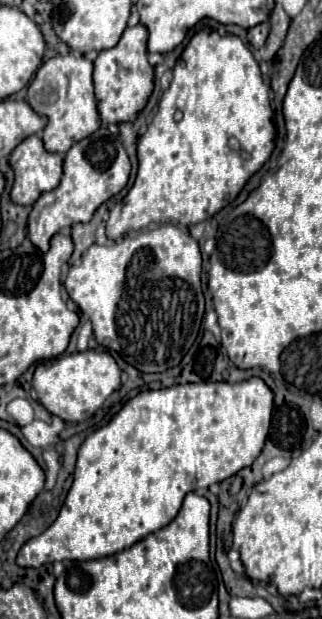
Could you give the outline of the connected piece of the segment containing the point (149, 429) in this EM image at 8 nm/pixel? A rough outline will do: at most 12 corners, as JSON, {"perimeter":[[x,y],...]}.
{"perimeter":[[259,377],[139,393],[19,567],[91,561],[251,467]]}

